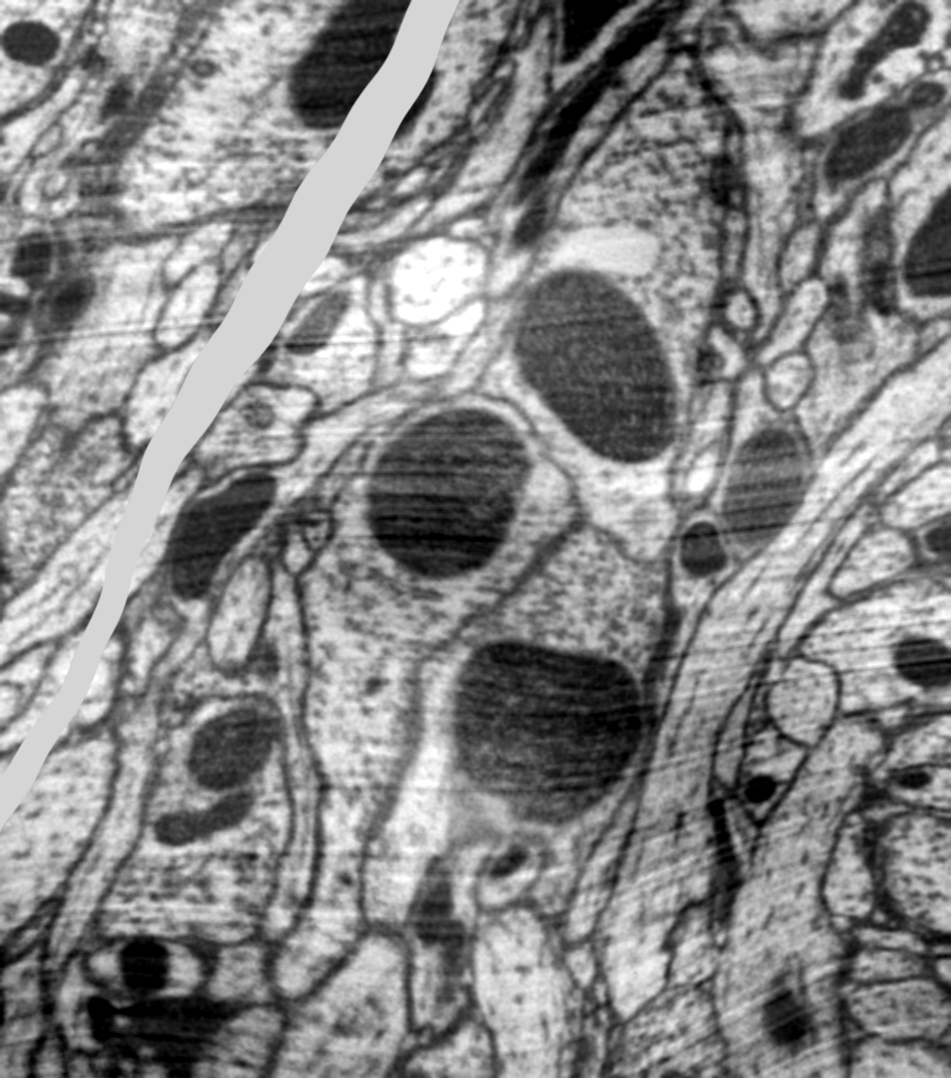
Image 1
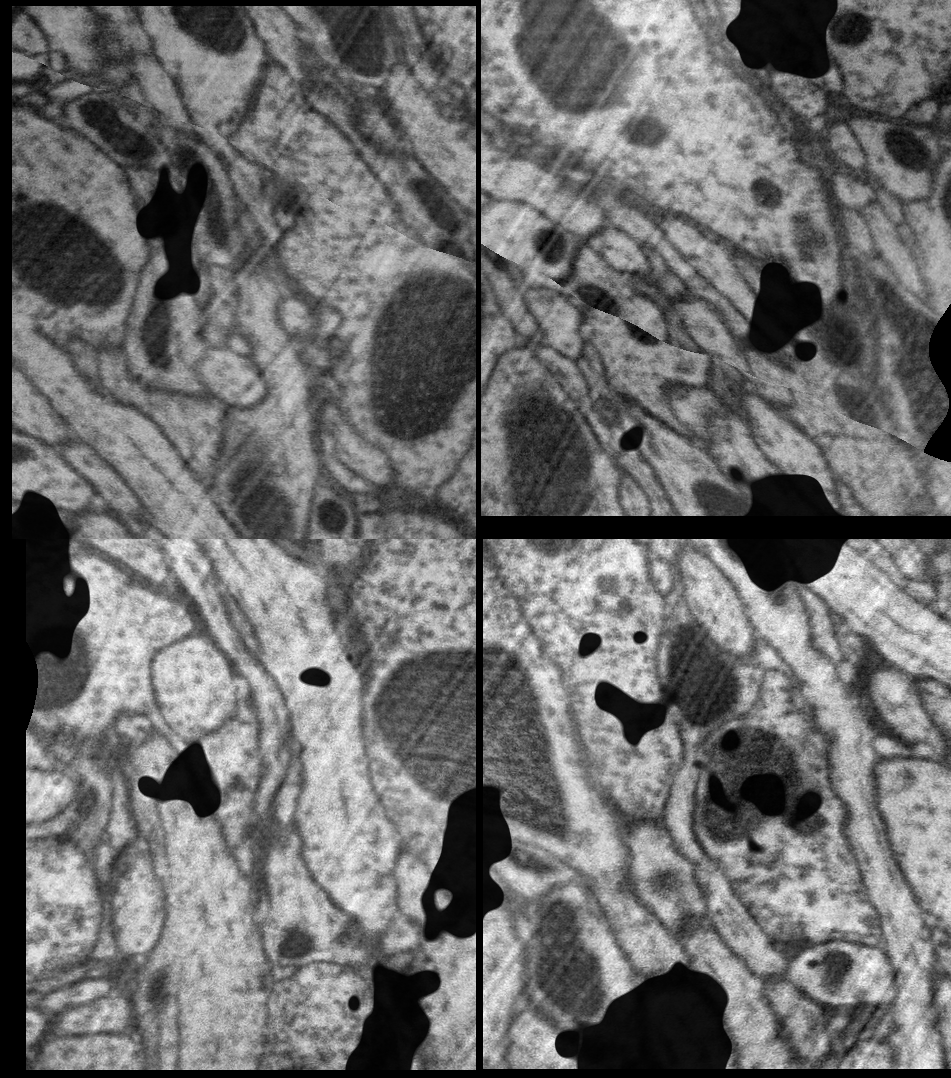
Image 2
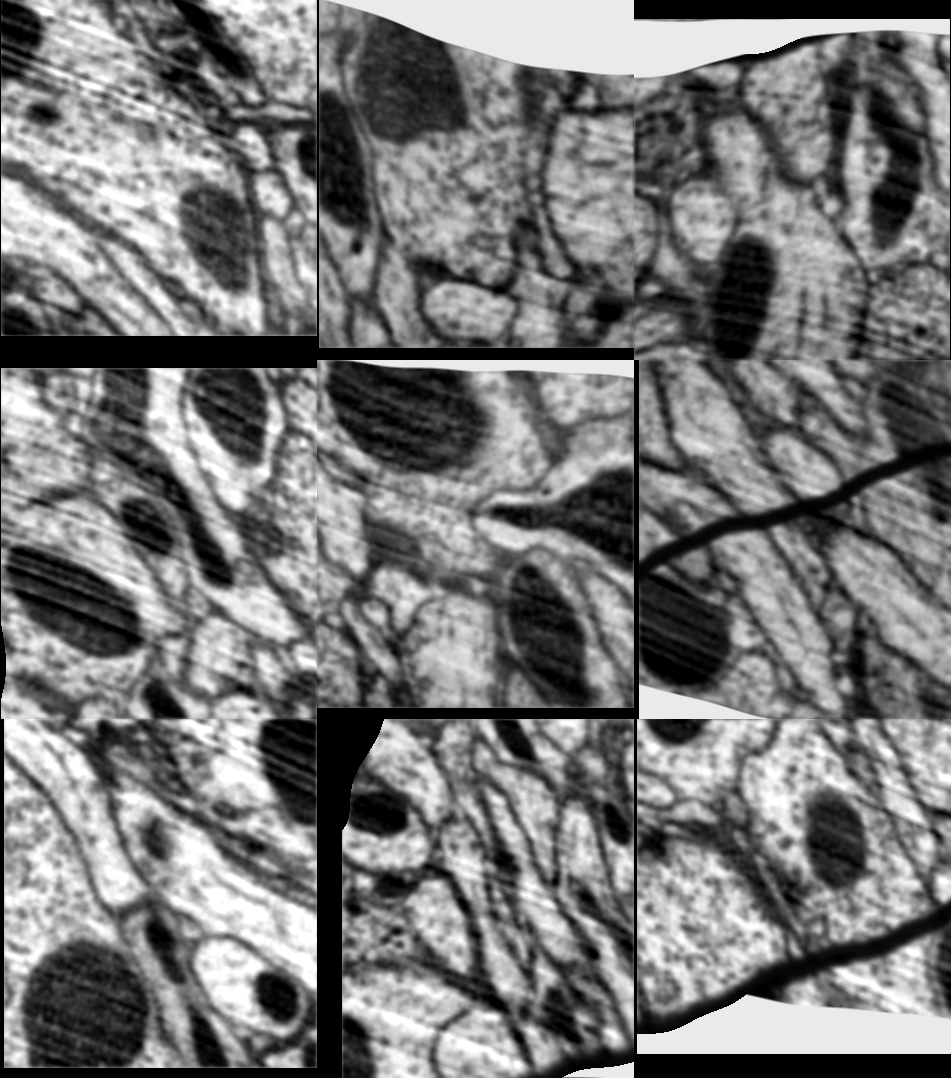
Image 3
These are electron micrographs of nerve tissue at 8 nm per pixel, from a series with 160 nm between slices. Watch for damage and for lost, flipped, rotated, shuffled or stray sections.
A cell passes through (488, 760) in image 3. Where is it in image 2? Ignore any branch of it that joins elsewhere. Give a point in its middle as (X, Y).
(191, 421)

